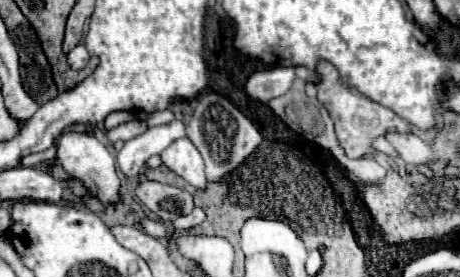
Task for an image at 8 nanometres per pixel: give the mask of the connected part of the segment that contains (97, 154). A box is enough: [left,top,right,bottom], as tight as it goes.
[57,133,121,205]

